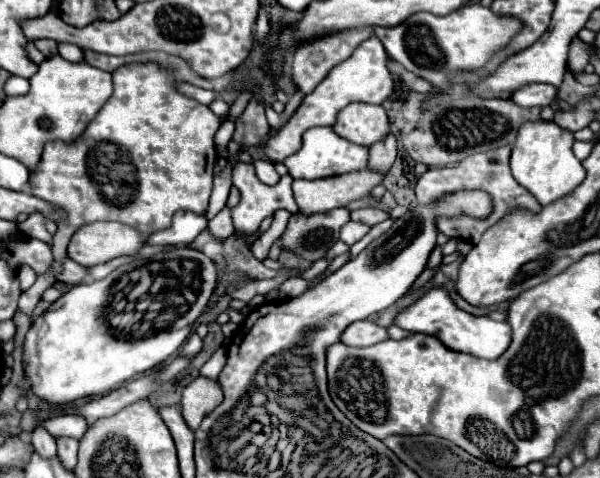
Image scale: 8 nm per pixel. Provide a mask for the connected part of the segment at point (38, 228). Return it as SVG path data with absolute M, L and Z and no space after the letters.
M30 214L28 220L18 222L18 228L24 230L24 234L28 234L30 238L38 238L38 240L44 240L48 244L52 242L52 236L44 228L44 216L42 214Z

